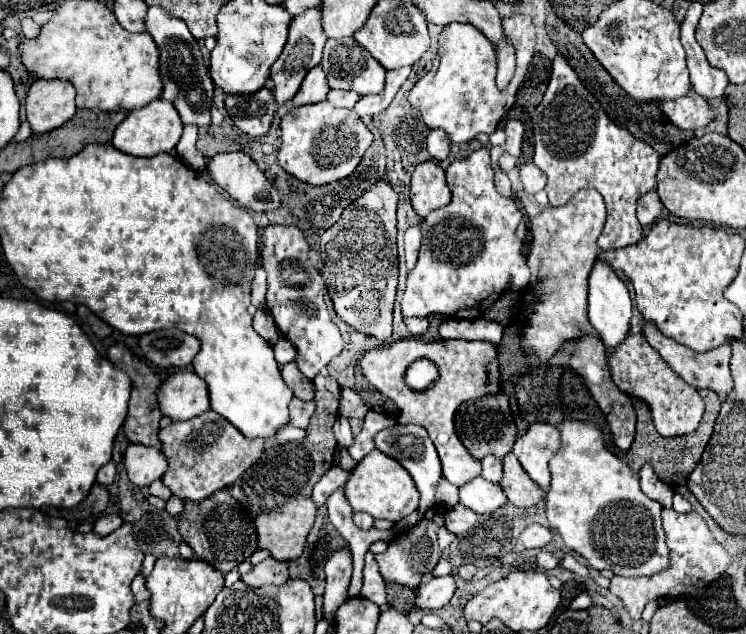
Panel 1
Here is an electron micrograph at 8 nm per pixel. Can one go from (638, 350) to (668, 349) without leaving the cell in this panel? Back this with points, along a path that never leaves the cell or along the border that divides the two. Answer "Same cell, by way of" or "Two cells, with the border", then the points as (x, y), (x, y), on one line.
Two cells, with the border (642, 333), (648, 344), (657, 350), (657, 353), (671, 366), (671, 369), (685, 383), (691, 384), (699, 390)

